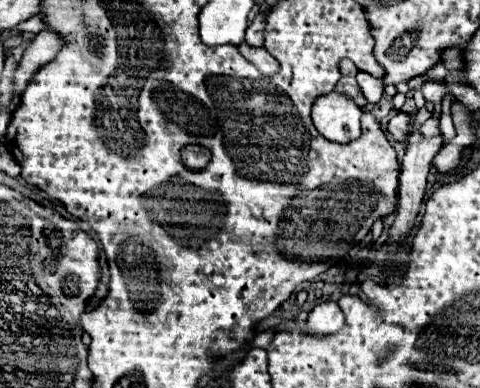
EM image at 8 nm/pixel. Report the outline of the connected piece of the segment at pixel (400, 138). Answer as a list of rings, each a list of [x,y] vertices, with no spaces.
[[[396,112],[396,114],[388,120],[388,134],[390,134],[396,142],[406,142],[408,136],[410,136],[412,118],[414,118],[414,114]]]

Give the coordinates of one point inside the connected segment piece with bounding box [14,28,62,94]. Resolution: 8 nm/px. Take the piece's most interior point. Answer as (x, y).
(43, 49)

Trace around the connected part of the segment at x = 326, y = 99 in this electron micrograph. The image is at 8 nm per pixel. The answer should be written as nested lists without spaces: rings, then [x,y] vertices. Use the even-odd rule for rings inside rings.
[[[338,92],[316,98],[312,106],[316,130],[332,142],[352,142],[360,136],[360,108],[348,96]]]

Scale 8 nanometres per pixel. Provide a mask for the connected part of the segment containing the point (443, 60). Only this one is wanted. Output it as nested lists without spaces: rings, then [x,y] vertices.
[[[457,46],[452,48],[444,48],[440,52],[440,64],[446,70],[460,70],[464,67],[463,56],[461,50]]]

